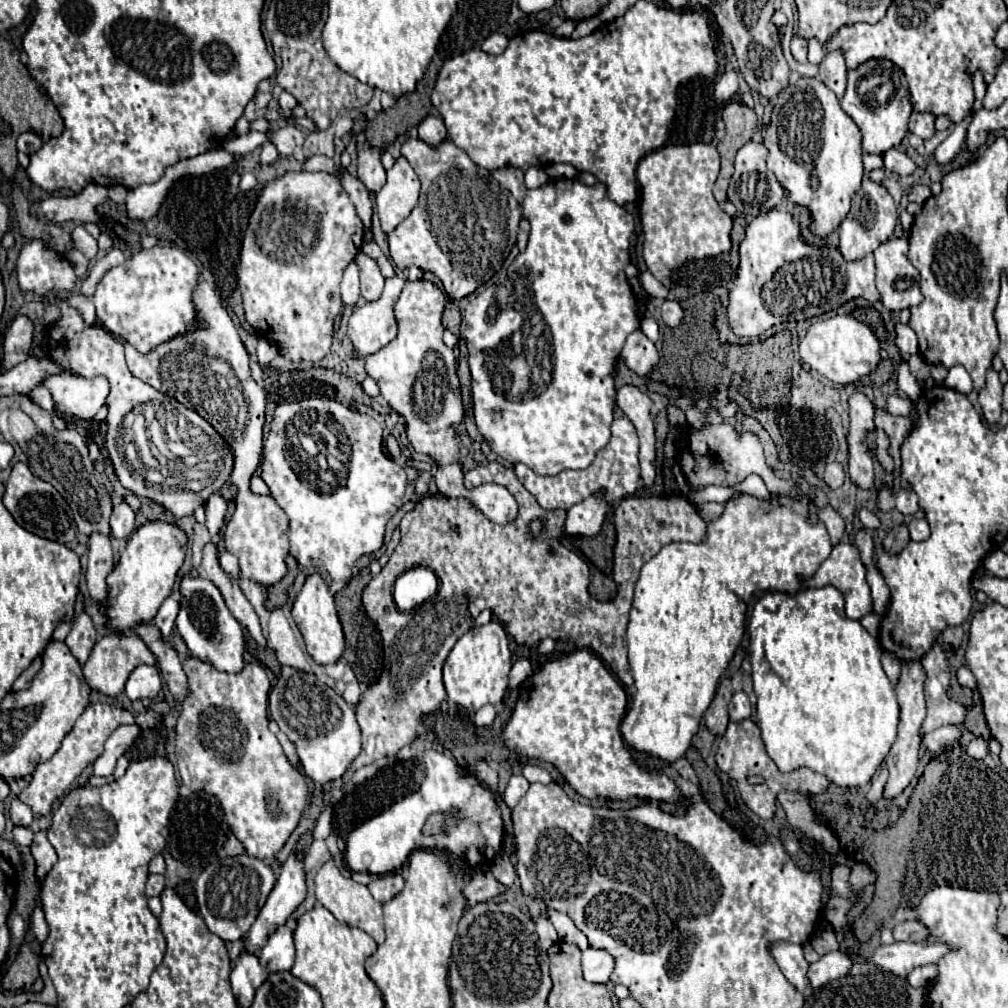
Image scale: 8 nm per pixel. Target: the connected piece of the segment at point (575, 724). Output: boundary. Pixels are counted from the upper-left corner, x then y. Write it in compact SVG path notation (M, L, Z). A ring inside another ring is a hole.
M582 649L560 659L548 659L540 665L536 673L532 673L520 685L516 707L502 731L504 747L514 751L518 759L528 757L552 763L564 775L566 783L586 799L602 797L602 799L626 801L630 797L638 797L638 799L654 799L668 803L678 801L680 793L672 783L672 779L668 779L666 775L652 775L644 771L628 751L620 733L620 723L626 715L626 705L628 705L626 691L608 673L604 663L592 651Z

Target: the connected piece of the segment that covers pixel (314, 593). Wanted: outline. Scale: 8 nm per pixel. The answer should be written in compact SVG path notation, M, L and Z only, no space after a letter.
M312 573L306 577L294 607L292 607L292 619L296 621L304 643L306 643L306 651L308 655L320 663L320 665L328 665L334 663L342 657L344 651L344 633L342 633L342 625L338 619L338 611L336 611L336 603L334 603L334 595L328 589L326 579L320 573Z

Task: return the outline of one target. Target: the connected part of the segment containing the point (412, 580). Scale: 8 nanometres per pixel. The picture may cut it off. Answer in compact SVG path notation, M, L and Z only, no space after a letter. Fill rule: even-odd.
M414 567L396 579L394 601L400 611L412 611L414 607L432 599L436 591L438 591L436 573L428 567Z

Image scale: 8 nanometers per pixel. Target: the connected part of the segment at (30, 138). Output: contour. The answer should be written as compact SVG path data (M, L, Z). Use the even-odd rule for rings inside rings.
M22 133L22 135L18 137L18 149L20 149L22 153L34 155L40 147L42 147L42 139L40 139L36 133Z

